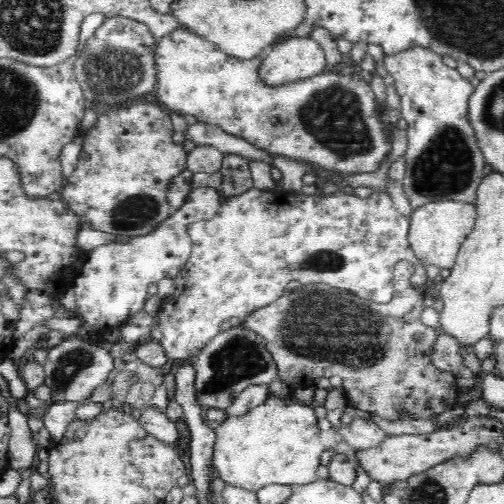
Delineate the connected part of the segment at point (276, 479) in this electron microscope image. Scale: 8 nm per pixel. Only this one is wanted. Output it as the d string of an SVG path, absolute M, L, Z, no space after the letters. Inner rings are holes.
M270 394L262 404L247 408L244 414L228 417L216 428L210 460L226 484L256 492L268 483L303 485L314 482L319 479L315 472L319 466L320 453L324 450L324 442L320 437L322 432L317 425L317 420L315 410L310 405L298 401L294 394L285 396Z

